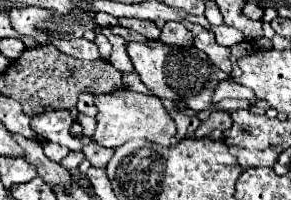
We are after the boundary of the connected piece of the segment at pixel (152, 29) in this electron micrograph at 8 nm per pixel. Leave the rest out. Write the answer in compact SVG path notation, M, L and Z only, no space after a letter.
M125 19L125 23L121 27L133 29L147 39L159 39L159 35L161 35L161 29L153 21L145 21L145 19Z

